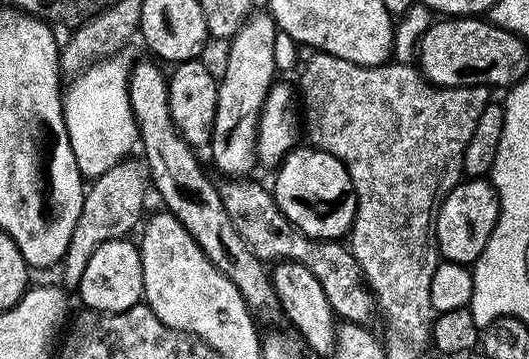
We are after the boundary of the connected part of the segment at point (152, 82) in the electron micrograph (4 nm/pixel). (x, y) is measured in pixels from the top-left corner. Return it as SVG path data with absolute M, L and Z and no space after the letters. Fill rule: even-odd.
M152 60L141 61L132 66L129 71L129 101L133 107L133 114L137 120L140 148L145 148L147 177L152 188L157 188L164 208L199 243L203 255L211 259L211 263L235 287L239 287L239 295L243 295L246 305L258 318L278 316L281 304L275 295L273 278L266 262L260 261L251 251L251 247L235 231L235 223L231 223L231 215L225 210L225 200L221 197L221 190L211 178L205 174L201 161L196 157L191 146L181 137L172 121L168 105L169 82L166 74L161 74L162 66Z

